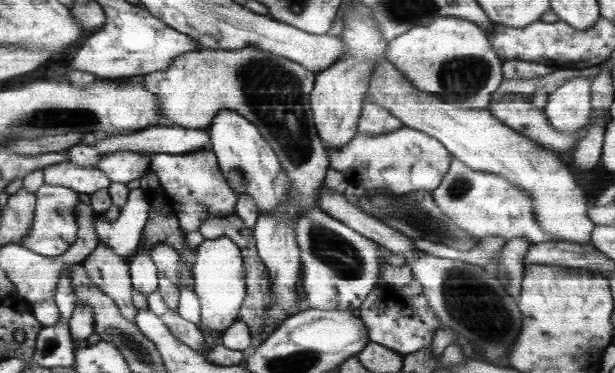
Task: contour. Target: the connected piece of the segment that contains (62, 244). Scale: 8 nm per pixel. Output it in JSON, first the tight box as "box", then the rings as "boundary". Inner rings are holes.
{"box":[21,184,81,257],"boundary":[[[43,184],[36,191],[36,209],[31,232],[21,240],[21,245],[38,255],[56,257],[67,251],[77,239],[76,205],[81,202],[79,194],[62,185]]]}

